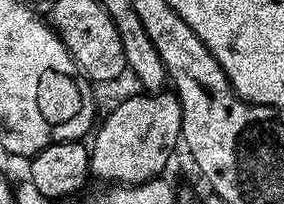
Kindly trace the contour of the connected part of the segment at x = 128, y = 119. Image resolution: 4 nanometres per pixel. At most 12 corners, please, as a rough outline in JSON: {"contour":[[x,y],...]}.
{"contour":[[139,93],[94,131],[92,175],[163,176],[181,142],[172,93]]}

